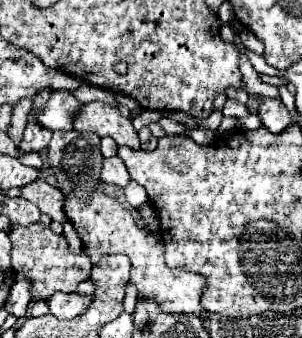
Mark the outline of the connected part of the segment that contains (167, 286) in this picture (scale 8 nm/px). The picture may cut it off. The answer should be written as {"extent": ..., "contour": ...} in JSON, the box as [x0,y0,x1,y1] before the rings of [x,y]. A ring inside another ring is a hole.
{"extent":[64,192,208,320],"contour":[[[96,192],[92,202],[86,206],[78,202],[74,196],[68,196],[64,202],[64,212],[68,220],[74,224],[84,252],[92,258],[92,264],[100,262],[104,256],[110,254],[126,254],[132,262],[132,276],[130,282],[138,290],[138,298],[154,298],[156,304],[166,314],[196,314],[200,320],[206,320],[208,312],[200,308],[200,298],[204,296],[204,276],[184,272],[178,268],[170,268],[164,260],[164,246],[158,234],[146,232],[140,228],[130,212],[114,198],[106,196],[104,192]]]}

